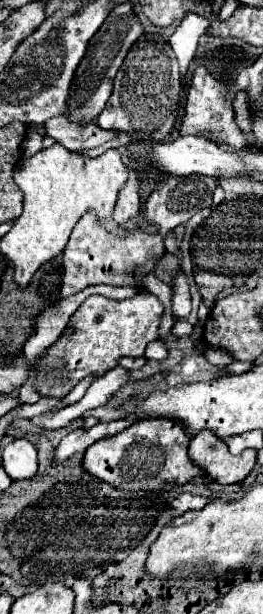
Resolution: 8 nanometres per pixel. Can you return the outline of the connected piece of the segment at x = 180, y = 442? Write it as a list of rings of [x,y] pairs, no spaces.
[[[165,417],[141,419],[131,427],[123,429],[121,433],[93,443],[93,447],[85,451],[83,467],[101,481],[113,487],[121,487],[125,491],[135,491],[135,489],[153,491],[157,487],[163,487],[165,483],[185,485],[205,473],[187,455],[189,439],[191,435],[175,419],[165,419]]]

